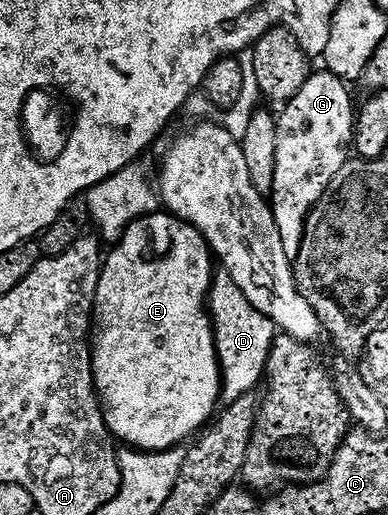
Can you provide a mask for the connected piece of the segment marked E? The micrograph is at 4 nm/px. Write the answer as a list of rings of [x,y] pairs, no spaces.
[[[170,212],[149,214],[127,227],[122,238],[110,247],[111,254],[109,250],[103,260],[103,271],[99,273],[99,287],[95,297],[97,321],[93,326],[93,353],[91,355],[91,368],[95,371],[95,389],[101,399],[103,413],[112,435],[120,443],[128,442],[131,446],[140,446],[138,449],[143,452],[170,450],[183,444],[179,442],[185,441],[190,434],[198,435],[212,421],[211,413],[214,412],[215,405],[221,402],[221,367],[209,313],[209,295],[213,285],[213,277],[211,278],[213,250],[210,245],[207,247],[207,241],[208,239],[200,234],[196,226],[192,226],[190,222]]]

